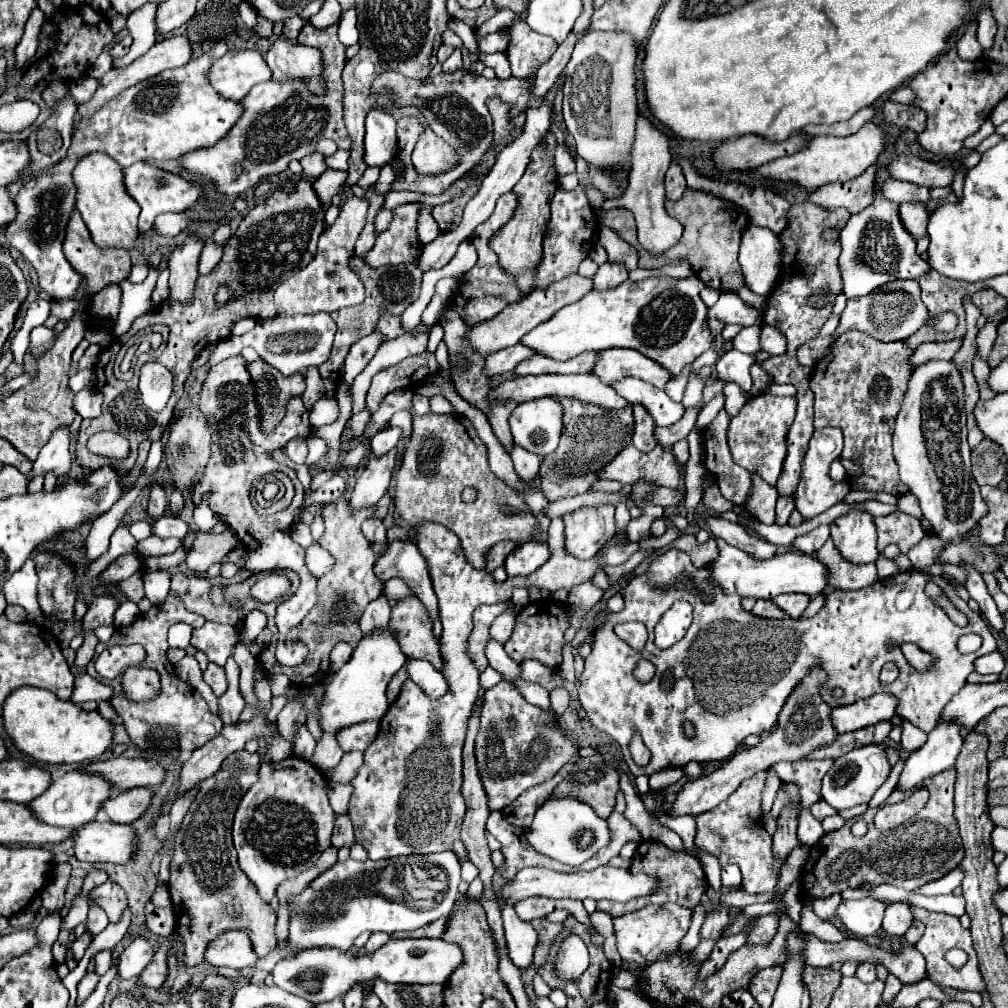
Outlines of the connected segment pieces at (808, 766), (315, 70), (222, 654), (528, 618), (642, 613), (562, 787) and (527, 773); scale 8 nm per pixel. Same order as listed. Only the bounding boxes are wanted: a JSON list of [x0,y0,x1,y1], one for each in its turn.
[[770,760,832,810],[266,36,324,94],[190,621,238,666],[504,604,570,668],[578,550,996,776],[552,754,618,818],[474,682,574,810]]

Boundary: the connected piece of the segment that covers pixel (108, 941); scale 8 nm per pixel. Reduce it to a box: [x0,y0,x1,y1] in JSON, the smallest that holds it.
[84,908,132,960]

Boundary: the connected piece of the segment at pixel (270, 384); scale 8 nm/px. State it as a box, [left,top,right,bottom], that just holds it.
[248,360,304,432]

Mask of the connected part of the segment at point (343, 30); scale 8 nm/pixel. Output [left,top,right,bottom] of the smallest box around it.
[338,8,358,48]

